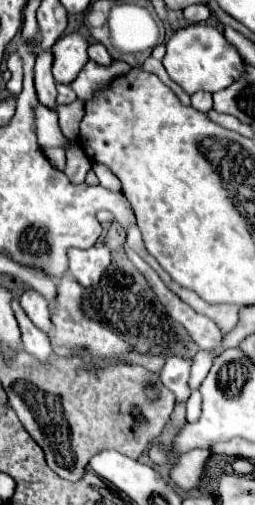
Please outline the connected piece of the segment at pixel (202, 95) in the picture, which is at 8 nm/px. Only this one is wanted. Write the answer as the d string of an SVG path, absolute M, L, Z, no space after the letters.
M203 90L191 94L191 106L197 108L197 110L201 110L201 112L209 112L211 106L213 106L211 94L209 94L209 92L203 92Z

